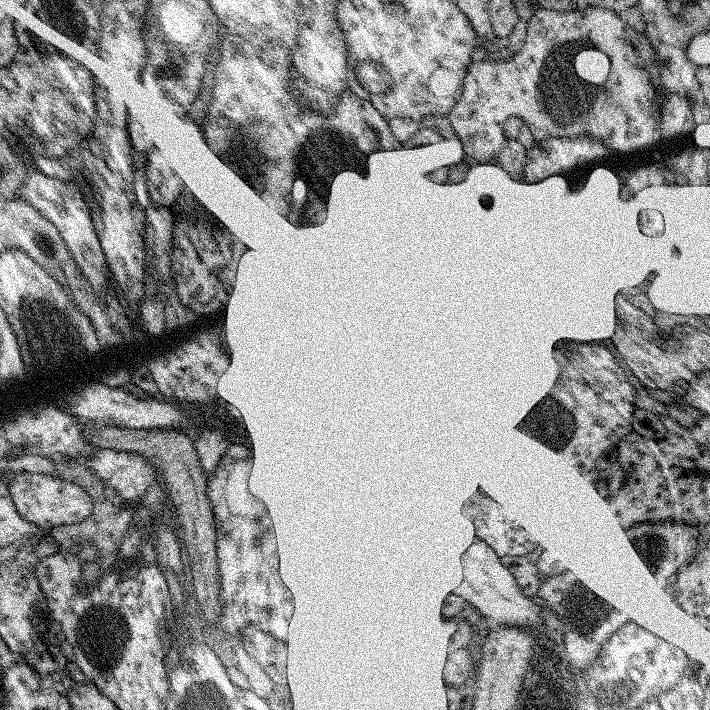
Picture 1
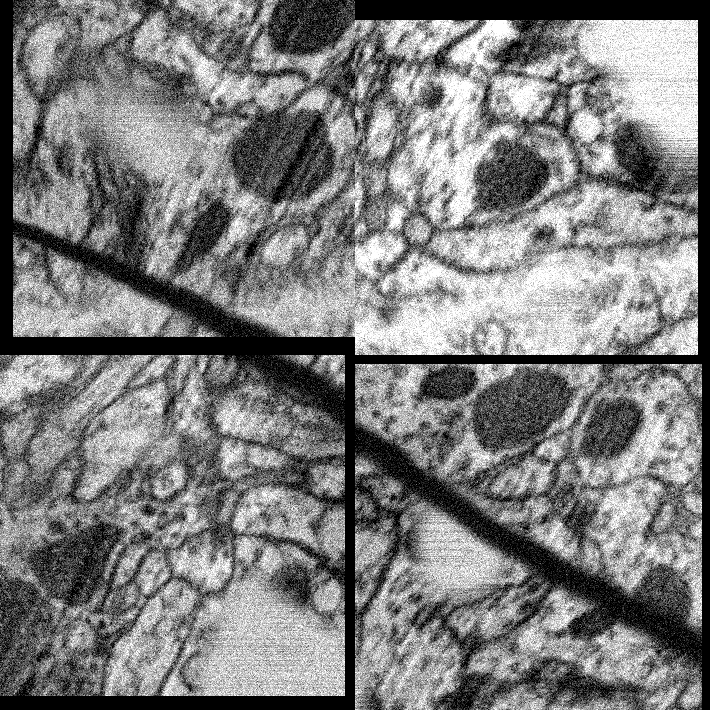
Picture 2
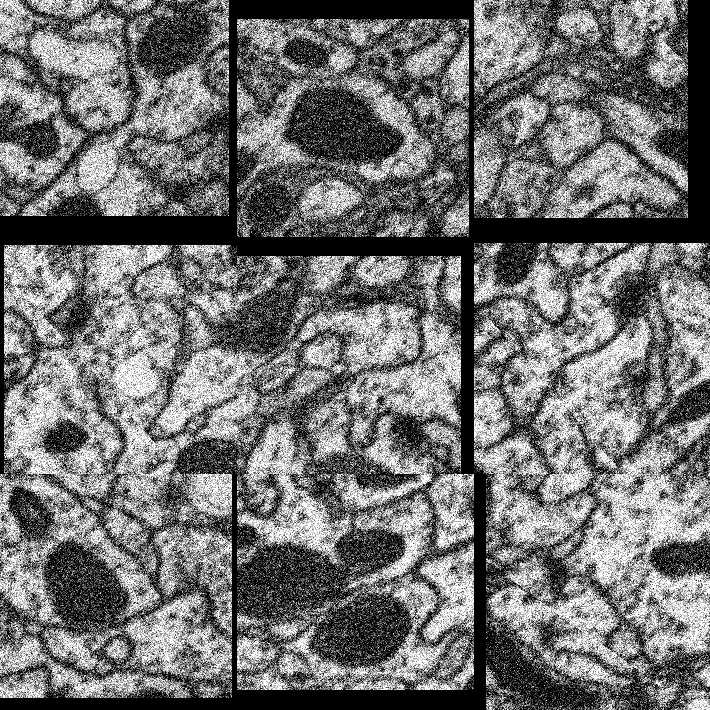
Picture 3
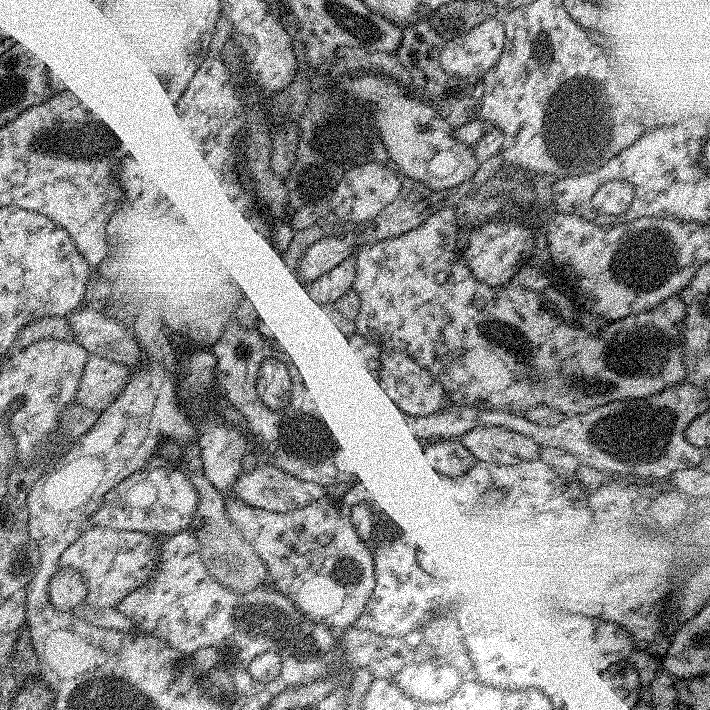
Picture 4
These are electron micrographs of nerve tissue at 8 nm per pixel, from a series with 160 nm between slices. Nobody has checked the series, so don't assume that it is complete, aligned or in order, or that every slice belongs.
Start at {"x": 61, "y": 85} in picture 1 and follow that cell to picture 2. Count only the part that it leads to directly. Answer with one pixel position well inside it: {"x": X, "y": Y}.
{"x": 441, "y": 145}

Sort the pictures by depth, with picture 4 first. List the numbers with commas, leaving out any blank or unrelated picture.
4, 3, 2, 1

